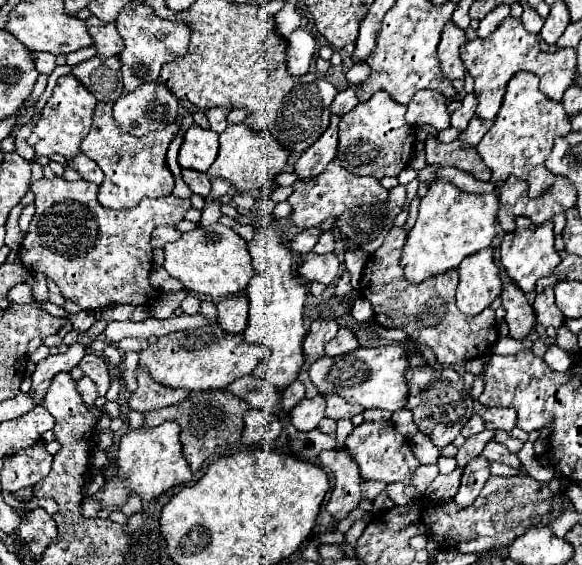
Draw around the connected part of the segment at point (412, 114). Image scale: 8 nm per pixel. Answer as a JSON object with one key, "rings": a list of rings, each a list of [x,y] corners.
{"rings":[[[431,89],[417,91],[407,105],[405,119],[413,127],[431,125],[435,129],[447,129],[449,127],[447,99],[439,95],[439,91],[431,91]]]}

